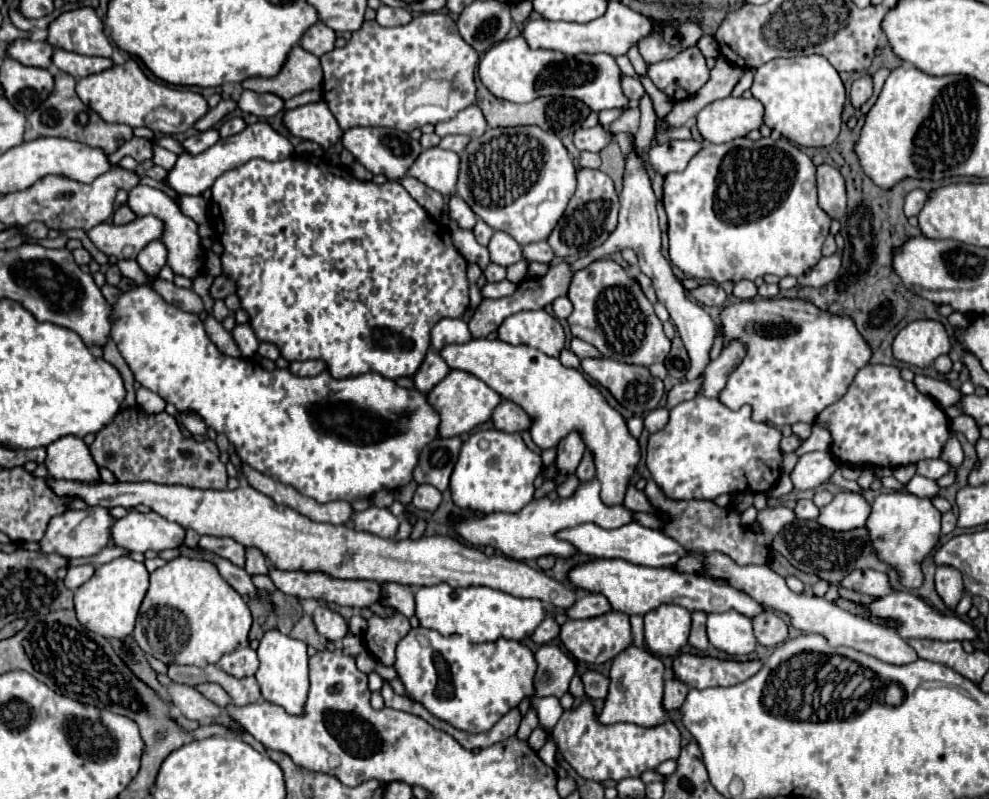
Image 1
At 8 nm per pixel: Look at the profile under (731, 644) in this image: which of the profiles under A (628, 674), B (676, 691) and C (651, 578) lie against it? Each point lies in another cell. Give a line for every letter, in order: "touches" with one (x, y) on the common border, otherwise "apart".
A: apart
B: apart
C: touches (731, 609)

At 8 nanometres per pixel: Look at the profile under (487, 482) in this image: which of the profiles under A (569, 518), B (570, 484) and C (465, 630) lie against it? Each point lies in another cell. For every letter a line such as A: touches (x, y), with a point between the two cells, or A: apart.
A: touches (507, 512)
B: apart
C: apart

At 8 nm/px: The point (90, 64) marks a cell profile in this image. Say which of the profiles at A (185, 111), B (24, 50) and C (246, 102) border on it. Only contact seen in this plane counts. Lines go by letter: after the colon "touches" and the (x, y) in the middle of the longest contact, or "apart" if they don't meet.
A: touches (95, 73)
B: touches (51, 58)
C: apart

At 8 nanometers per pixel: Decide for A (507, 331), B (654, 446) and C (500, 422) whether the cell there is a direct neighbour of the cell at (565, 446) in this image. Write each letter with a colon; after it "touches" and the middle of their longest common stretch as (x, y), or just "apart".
A: apart
B: apart
C: apart

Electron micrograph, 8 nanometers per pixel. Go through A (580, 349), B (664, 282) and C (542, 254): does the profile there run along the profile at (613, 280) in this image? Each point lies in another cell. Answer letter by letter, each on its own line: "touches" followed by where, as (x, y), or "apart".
A: touches (591, 345)
B: touches (590, 263)
C: apart

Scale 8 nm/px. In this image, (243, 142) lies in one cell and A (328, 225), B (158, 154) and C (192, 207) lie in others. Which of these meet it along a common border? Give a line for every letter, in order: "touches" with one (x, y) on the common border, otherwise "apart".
A: touches (248, 161)
B: touches (173, 164)
C: touches (190, 195)

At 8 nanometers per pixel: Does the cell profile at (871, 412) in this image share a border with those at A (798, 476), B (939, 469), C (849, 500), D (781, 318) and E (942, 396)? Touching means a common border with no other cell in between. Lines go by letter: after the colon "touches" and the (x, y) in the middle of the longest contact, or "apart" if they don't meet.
A: touches (834, 457)
B: touches (928, 458)
C: apart
D: touches (842, 395)
E: touches (926, 395)

